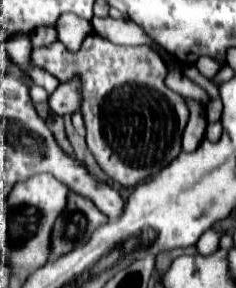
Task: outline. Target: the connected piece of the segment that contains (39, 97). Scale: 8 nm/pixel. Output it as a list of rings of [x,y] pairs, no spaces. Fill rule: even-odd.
[[[24,75],[24,81],[30,81],[30,97],[32,97],[32,101],[34,103],[44,103],[44,101],[48,101],[48,93],[42,89],[42,87],[38,87],[36,83],[32,83],[32,79],[28,77],[28,75]]]

